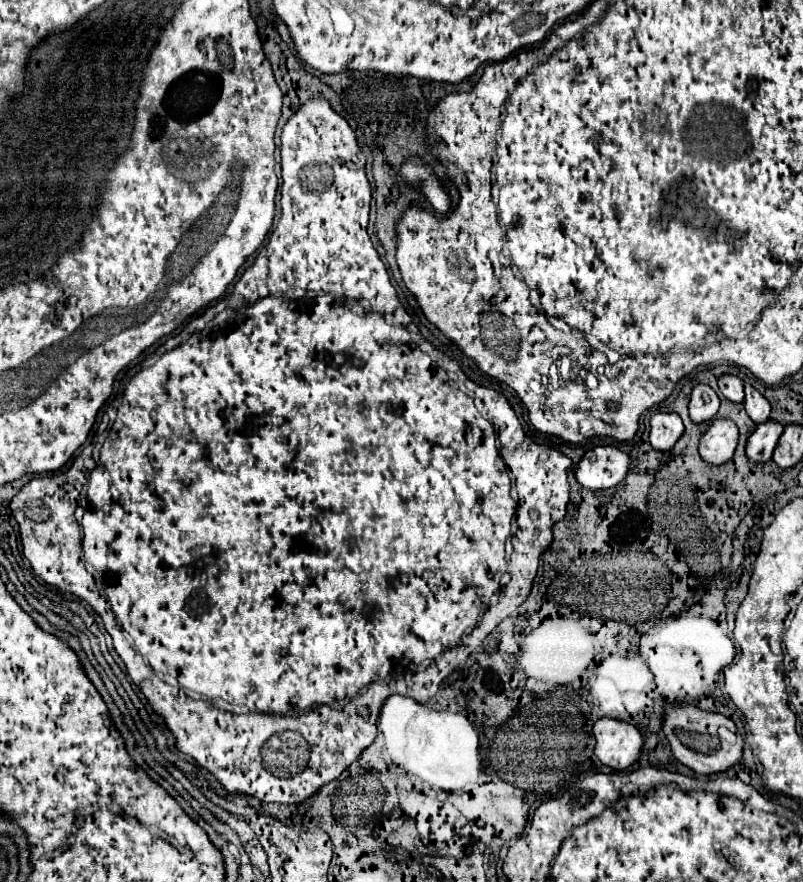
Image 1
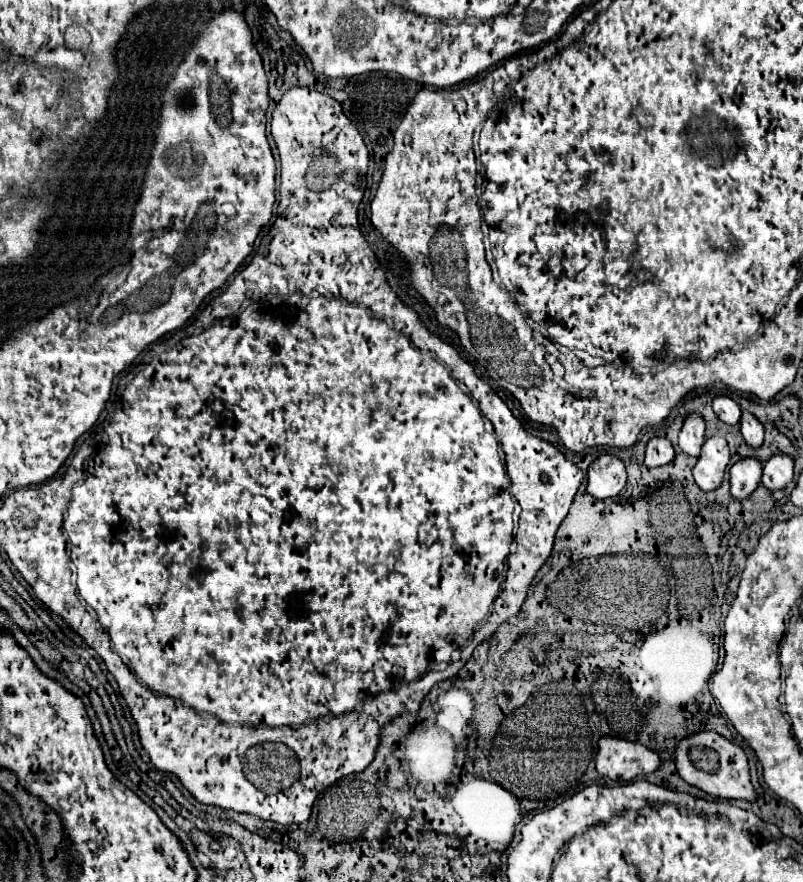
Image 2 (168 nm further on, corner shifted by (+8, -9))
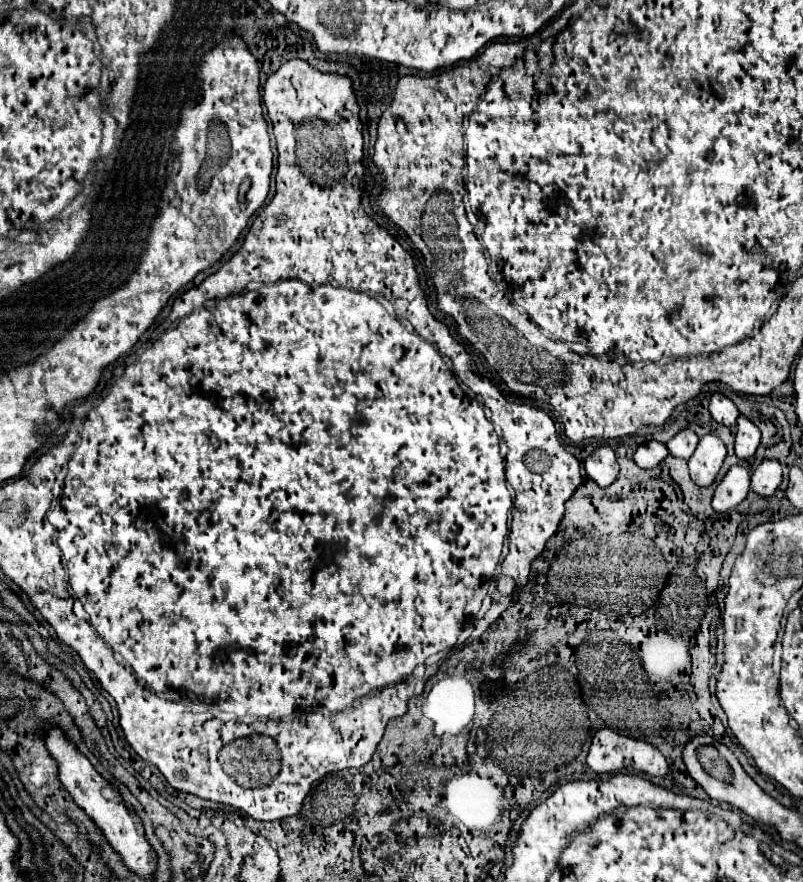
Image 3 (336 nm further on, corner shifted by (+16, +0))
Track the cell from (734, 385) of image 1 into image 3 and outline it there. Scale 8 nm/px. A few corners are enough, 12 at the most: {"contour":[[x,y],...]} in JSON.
{"contour":[[722,393],[710,397],[716,423],[734,427],[738,407]]}

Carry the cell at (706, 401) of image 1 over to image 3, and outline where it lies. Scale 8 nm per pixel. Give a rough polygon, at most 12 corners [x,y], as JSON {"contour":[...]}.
{"contour":[[682,429],[666,443],[674,457],[690,459],[698,435]]}

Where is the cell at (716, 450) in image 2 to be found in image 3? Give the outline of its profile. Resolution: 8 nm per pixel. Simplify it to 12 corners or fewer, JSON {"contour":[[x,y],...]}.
{"contour":[[704,435],[688,459],[692,481],[712,485],[724,463],[726,445]]}

